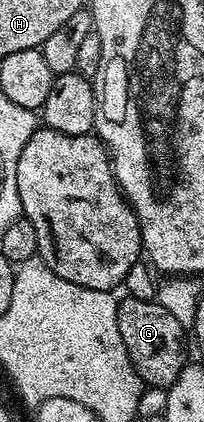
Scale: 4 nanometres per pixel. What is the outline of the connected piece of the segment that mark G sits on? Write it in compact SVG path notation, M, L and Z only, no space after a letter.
M124 295L117 300L116 310L118 311L118 332L122 334L122 343L126 343L130 363L138 371L140 380L144 382L145 386L153 389L168 390L178 379L179 373L183 371L186 364L186 358L184 358L185 326L180 325L178 319L174 319L174 315L170 315L170 311L166 311L166 307L162 307L157 300L147 301Z

